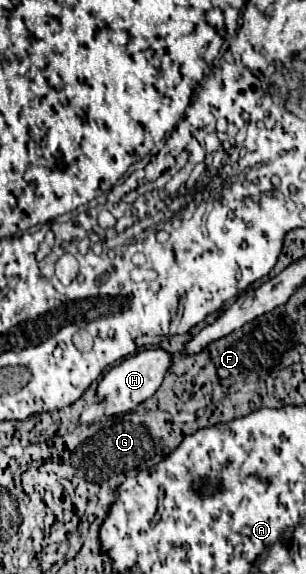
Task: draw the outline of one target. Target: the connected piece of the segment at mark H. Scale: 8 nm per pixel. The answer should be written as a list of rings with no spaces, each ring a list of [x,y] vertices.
[[[152,349],[152,351],[142,351],[134,357],[124,359],[120,365],[112,367],[104,379],[98,385],[98,399],[104,403],[106,407],[106,415],[120,415],[120,413],[128,413],[132,411],[136,405],[140,405],[142,401],[146,401],[148,397],[152,397],[156,393],[156,389],[160,387],[164,373],[170,367],[170,355],[162,349]]]

